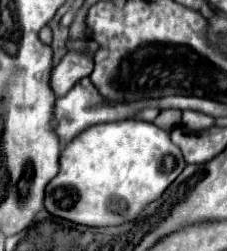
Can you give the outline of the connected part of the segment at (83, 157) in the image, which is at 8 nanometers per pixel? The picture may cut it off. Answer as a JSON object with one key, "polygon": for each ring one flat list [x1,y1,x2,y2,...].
{"polygon":[[139,119,99,123,65,145,59,173,45,191,45,209,87,227,121,225,159,199,185,165,181,149,169,139,169,133,153,123]]}

